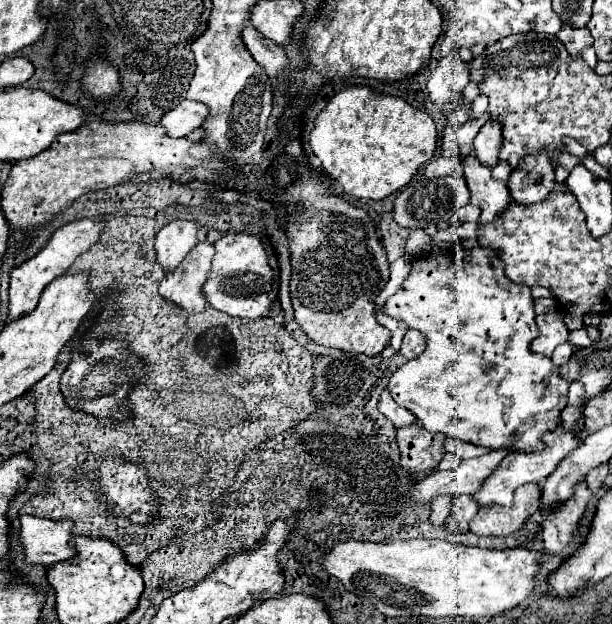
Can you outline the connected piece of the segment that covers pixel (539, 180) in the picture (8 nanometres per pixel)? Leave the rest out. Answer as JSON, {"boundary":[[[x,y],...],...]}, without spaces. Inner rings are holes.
{"boundary":[[[542,152],[526,156],[524,162],[510,174],[510,196],[518,204],[538,204],[552,192],[556,184],[550,158]]]}

